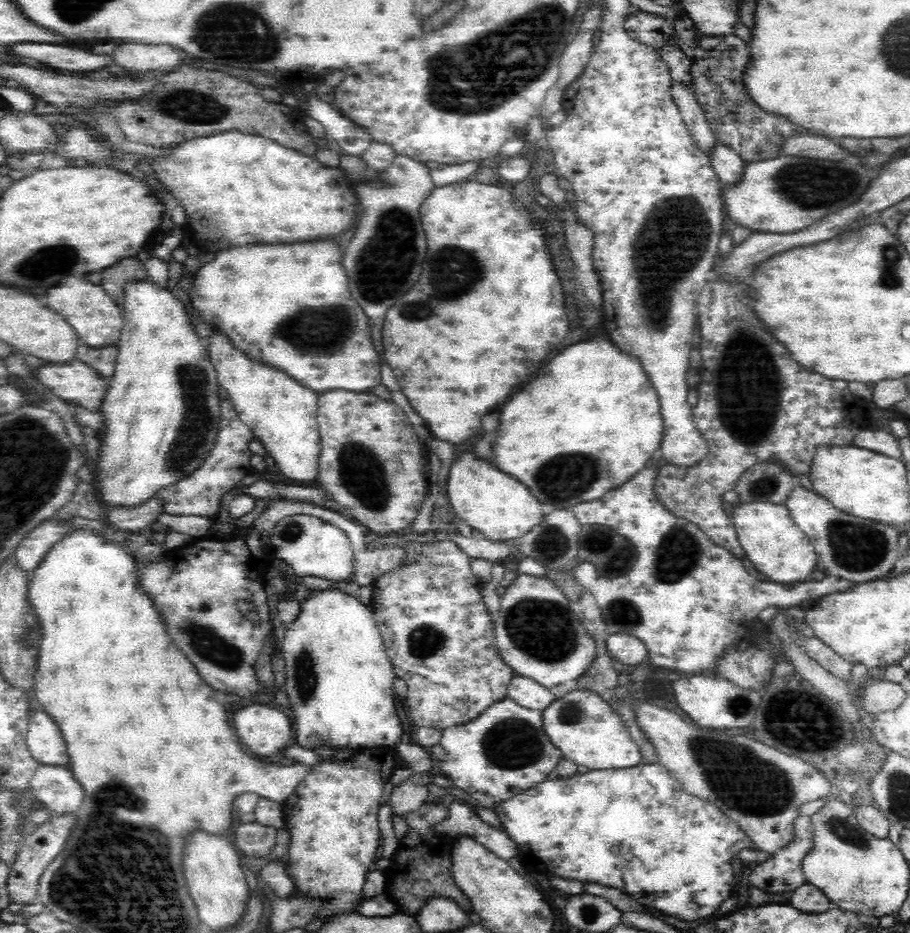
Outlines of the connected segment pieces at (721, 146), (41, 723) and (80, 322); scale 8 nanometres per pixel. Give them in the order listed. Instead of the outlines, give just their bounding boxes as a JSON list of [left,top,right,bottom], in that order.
[[709,142,746,187],[26,706,68,765],[44,278,123,349]]

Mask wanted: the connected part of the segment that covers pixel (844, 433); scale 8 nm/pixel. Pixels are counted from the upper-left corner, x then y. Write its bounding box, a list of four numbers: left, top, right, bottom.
[654,276,862,559]

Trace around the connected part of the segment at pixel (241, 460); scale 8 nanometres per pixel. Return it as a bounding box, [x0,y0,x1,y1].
[158,399,255,518]

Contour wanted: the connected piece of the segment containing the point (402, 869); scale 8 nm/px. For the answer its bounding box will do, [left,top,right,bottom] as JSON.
[383,804,472,916]

